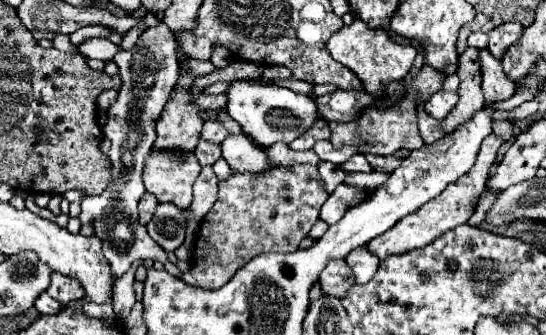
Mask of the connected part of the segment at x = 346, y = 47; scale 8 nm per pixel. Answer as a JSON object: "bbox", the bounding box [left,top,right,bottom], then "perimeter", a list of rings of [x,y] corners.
{"bbox":[327,20,417,96],"perimeter":[[[353,20],[353,24],[343,26],[339,32],[335,32],[327,42],[327,50],[333,60],[337,60],[339,64],[355,72],[355,76],[359,76],[365,92],[371,92],[377,96],[379,92],[383,92],[383,82],[399,80],[407,76],[417,56],[417,50],[413,46],[397,44],[395,40],[389,38],[387,32],[369,28],[367,24],[363,24],[363,20]]]}

